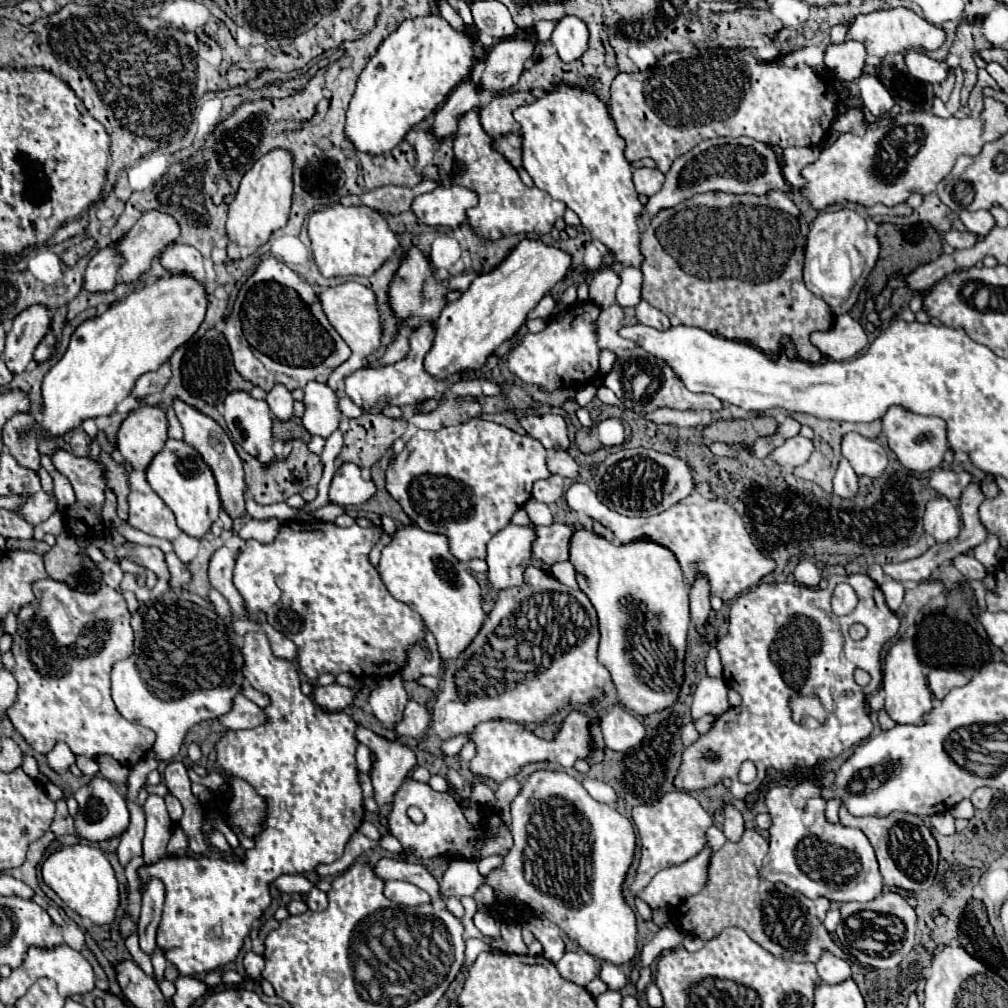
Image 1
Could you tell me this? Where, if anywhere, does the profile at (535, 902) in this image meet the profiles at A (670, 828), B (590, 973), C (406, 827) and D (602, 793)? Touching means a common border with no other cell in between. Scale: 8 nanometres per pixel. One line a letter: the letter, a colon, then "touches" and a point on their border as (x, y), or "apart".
A: touches (633, 825)
B: touches (590, 955)
C: touches (512, 840)
D: touches (593, 797)

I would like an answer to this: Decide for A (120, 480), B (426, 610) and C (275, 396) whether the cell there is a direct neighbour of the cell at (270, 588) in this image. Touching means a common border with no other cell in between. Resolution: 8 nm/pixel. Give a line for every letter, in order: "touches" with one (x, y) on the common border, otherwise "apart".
A: apart
B: touches (400, 600)
C: apart

